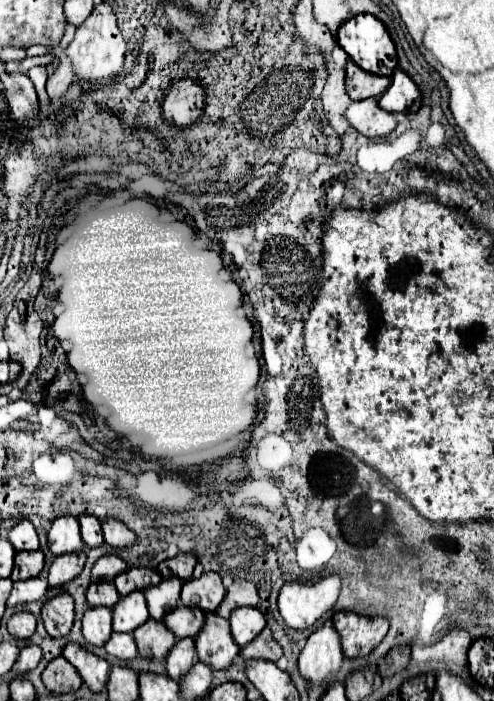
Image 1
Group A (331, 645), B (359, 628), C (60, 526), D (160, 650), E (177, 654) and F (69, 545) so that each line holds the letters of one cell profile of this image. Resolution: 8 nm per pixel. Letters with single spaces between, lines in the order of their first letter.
A
B
C F
D
E

